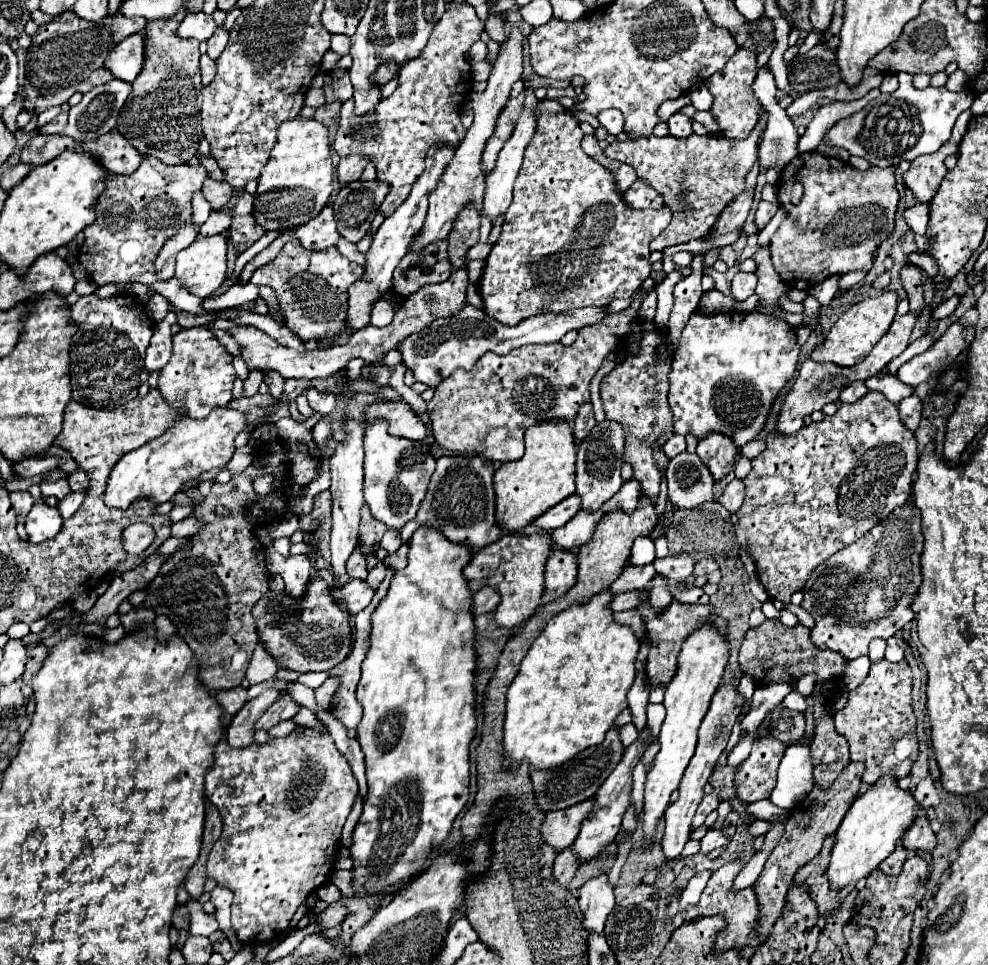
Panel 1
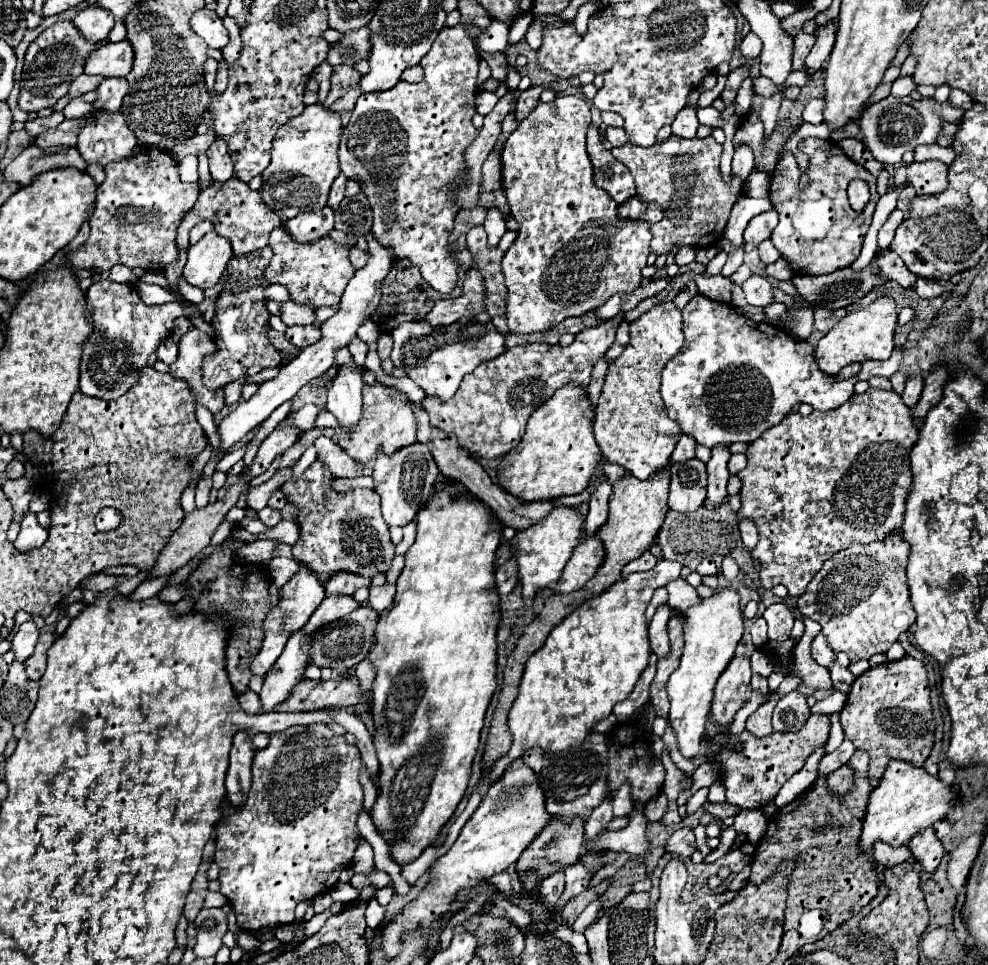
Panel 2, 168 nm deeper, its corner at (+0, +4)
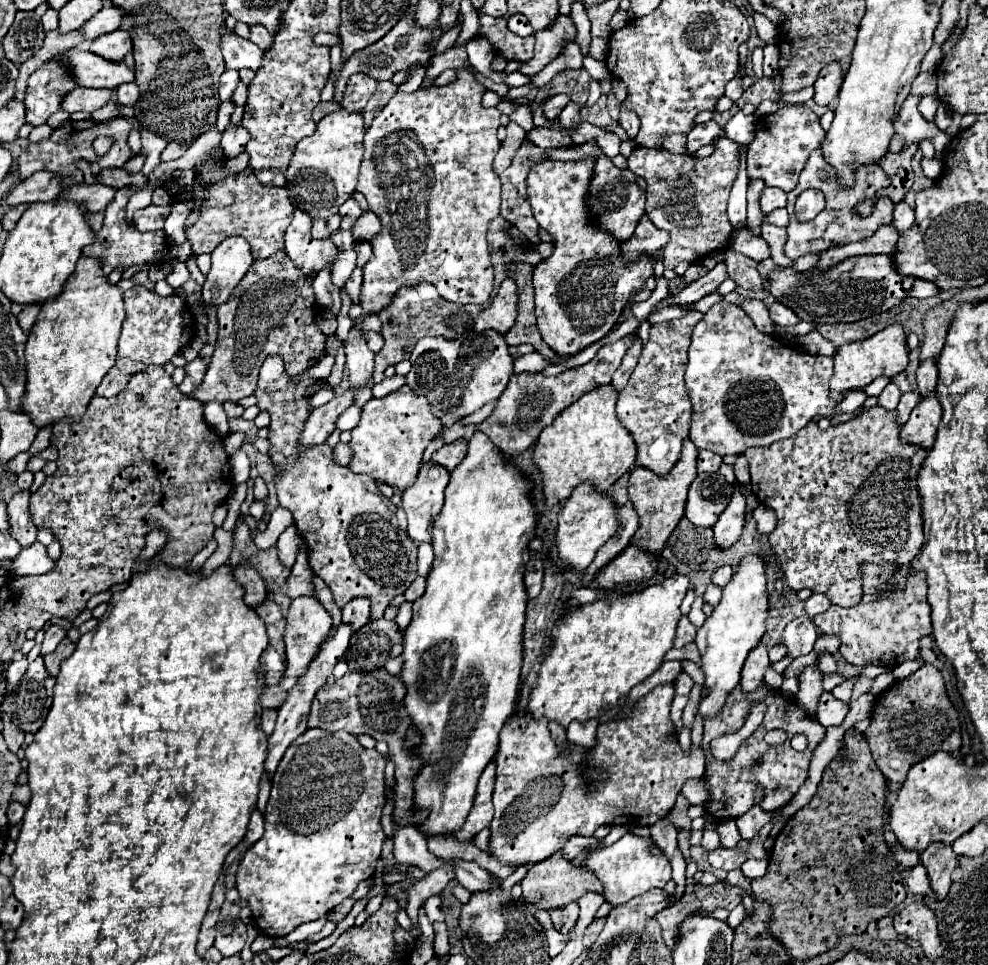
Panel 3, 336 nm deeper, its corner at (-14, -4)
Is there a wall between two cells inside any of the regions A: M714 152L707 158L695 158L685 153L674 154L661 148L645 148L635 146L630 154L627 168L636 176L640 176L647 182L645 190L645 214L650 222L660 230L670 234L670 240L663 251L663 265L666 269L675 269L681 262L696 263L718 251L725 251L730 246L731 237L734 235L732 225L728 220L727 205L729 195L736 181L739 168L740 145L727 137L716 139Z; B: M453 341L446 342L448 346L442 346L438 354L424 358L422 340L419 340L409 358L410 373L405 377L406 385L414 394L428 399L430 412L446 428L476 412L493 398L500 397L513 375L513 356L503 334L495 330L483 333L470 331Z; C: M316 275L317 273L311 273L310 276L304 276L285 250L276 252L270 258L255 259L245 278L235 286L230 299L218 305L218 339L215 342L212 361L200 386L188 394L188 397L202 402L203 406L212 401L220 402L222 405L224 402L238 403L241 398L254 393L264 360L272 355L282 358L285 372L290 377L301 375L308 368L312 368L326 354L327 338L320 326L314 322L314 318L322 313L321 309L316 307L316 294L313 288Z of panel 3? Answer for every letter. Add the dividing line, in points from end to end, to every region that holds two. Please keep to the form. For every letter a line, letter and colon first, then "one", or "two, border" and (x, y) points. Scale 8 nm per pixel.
A: one
B: one
C: one

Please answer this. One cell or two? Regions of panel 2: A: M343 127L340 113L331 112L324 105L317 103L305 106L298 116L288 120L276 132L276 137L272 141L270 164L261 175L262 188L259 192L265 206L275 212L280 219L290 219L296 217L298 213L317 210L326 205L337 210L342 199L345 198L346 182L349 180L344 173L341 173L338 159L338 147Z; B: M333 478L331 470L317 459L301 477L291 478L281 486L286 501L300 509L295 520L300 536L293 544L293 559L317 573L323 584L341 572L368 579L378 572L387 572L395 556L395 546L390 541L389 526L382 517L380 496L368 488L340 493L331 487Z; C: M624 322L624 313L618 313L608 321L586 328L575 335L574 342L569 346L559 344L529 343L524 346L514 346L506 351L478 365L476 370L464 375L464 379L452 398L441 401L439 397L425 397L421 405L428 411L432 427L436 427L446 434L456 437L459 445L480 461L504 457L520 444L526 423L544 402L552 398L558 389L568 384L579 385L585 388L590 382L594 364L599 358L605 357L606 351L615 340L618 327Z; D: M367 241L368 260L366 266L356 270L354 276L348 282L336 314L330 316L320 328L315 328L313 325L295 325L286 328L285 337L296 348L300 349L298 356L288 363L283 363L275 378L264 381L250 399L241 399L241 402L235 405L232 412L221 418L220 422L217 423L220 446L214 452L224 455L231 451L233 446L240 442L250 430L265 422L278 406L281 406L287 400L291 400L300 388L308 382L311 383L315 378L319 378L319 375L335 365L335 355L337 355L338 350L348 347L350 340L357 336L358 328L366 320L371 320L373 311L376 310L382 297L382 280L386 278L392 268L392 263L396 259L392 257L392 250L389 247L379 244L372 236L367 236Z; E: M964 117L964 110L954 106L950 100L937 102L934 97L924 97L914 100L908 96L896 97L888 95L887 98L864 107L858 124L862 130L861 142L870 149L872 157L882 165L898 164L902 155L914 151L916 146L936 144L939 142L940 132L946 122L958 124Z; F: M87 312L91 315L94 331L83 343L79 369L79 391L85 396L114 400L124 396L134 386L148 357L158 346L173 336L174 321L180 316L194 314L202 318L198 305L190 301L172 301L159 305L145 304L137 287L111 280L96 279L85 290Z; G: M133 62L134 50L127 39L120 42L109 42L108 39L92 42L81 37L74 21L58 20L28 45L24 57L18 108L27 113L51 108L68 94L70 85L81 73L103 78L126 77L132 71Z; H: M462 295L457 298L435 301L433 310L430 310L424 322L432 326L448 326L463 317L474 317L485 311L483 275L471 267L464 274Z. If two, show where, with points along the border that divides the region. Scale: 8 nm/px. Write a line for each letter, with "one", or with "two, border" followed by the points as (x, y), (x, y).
A: two, border (340, 172), (331, 183), (326, 200), (327, 204)
B: one
C: one
D: two, border (319, 328), (320, 336), (315, 342), (309, 343), (300, 350)
E: one
F: one
G: two, border (108, 41), (101, 44), (85, 60), (83, 65), (84, 72)
H: one

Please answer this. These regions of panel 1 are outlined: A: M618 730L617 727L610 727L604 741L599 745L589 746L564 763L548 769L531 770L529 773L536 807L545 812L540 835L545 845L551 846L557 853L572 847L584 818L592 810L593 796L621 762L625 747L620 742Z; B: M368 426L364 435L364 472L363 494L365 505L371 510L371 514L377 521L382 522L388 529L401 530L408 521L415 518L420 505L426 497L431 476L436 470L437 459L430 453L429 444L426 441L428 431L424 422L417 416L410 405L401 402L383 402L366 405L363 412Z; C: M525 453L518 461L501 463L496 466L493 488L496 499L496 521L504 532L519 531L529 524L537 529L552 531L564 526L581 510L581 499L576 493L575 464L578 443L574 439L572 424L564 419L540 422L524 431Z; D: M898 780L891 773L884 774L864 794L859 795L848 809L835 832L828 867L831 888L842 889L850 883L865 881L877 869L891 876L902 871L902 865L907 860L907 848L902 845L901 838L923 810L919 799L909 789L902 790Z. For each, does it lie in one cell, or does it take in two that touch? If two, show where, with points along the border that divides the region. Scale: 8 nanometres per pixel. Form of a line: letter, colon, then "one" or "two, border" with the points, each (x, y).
A: two, border (592, 799), (568, 807), (545, 813)
B: two, border (368, 425), (376, 420), (384, 420), (388, 425), (387, 431), (393, 436), (425, 440)
C: two, border (574, 493), (552, 505), (533, 523)
D: two, border (900, 841), (895, 844), (891, 852), (877, 866), (878, 868)

